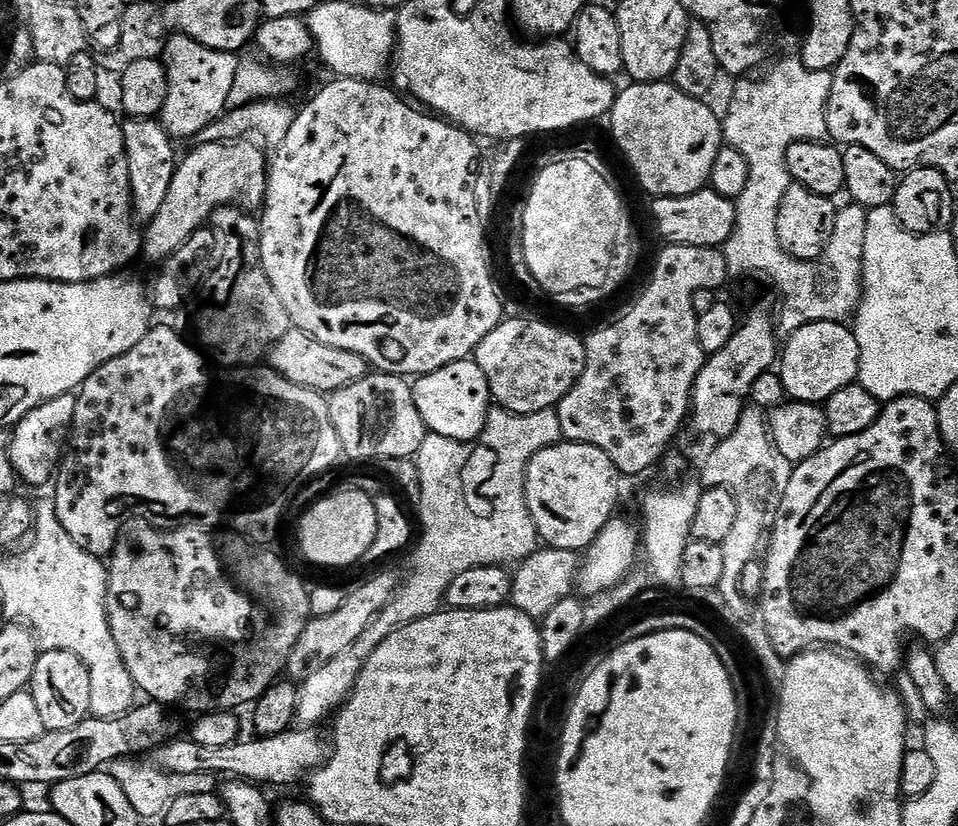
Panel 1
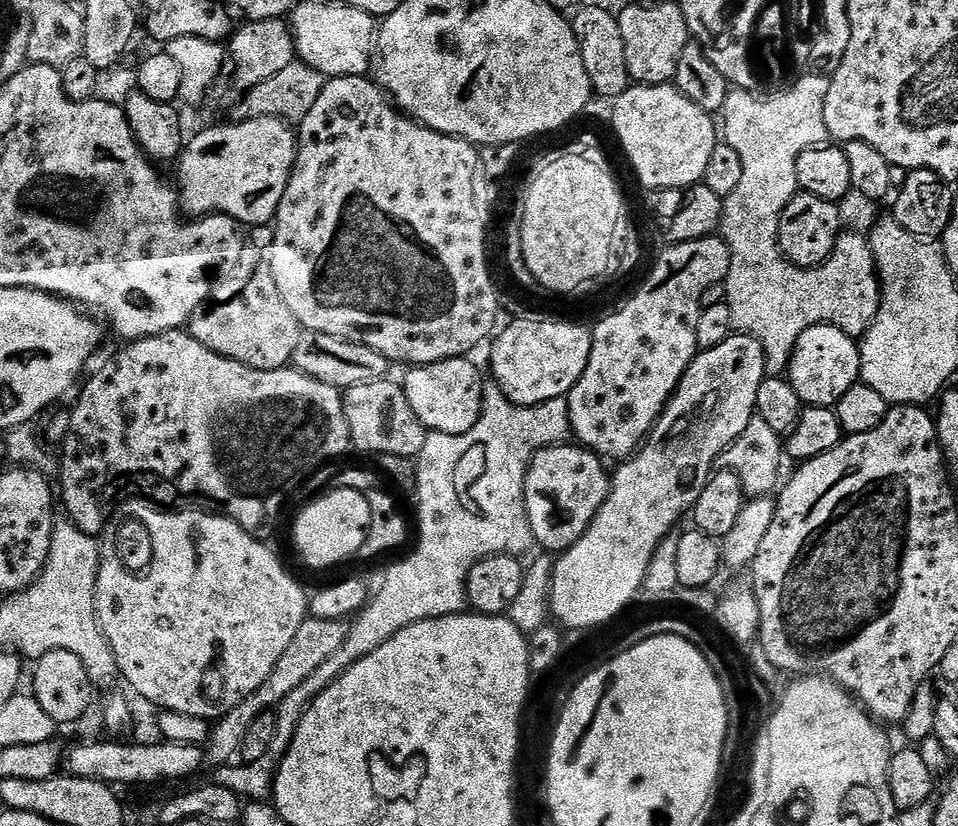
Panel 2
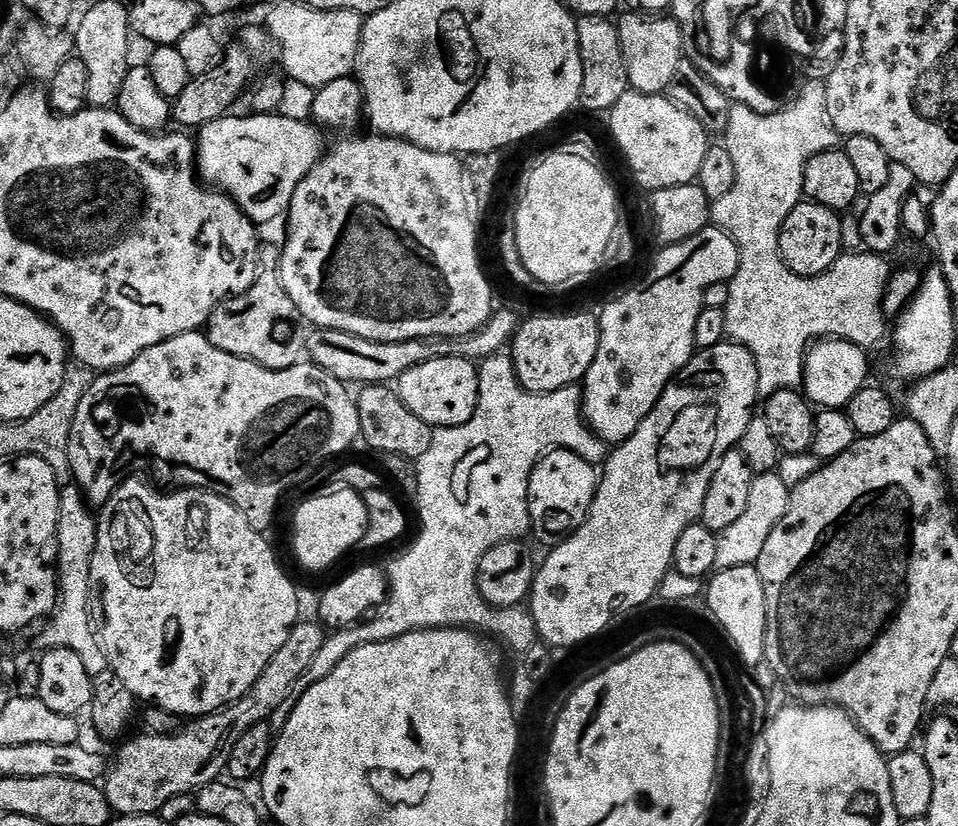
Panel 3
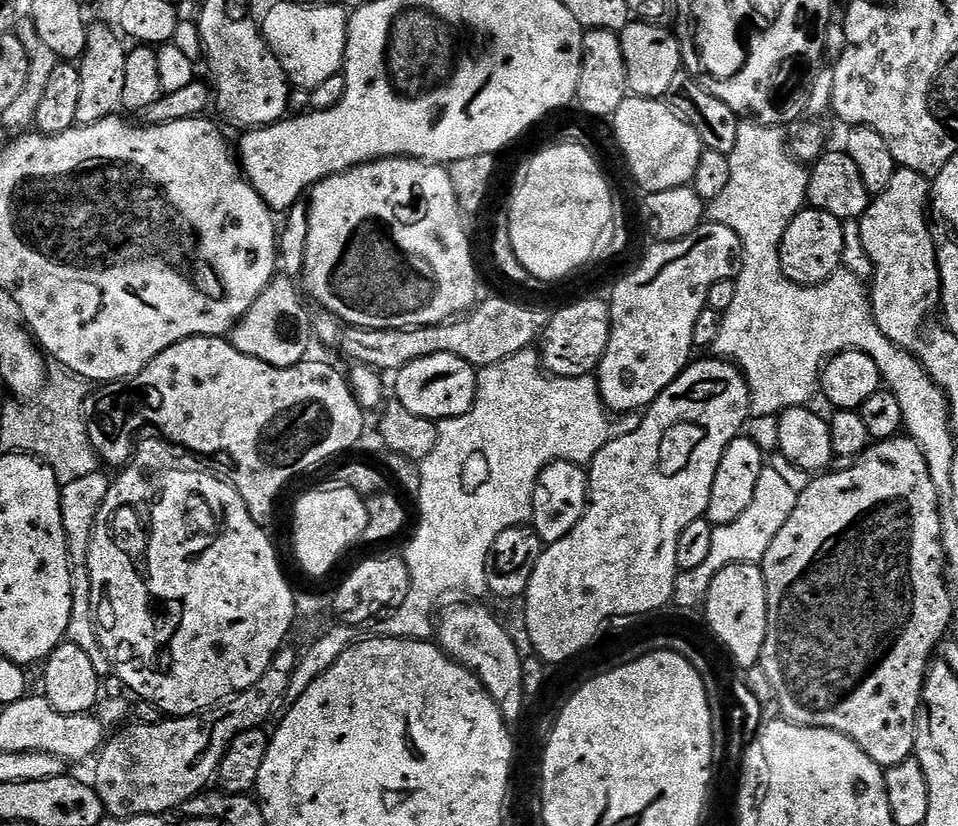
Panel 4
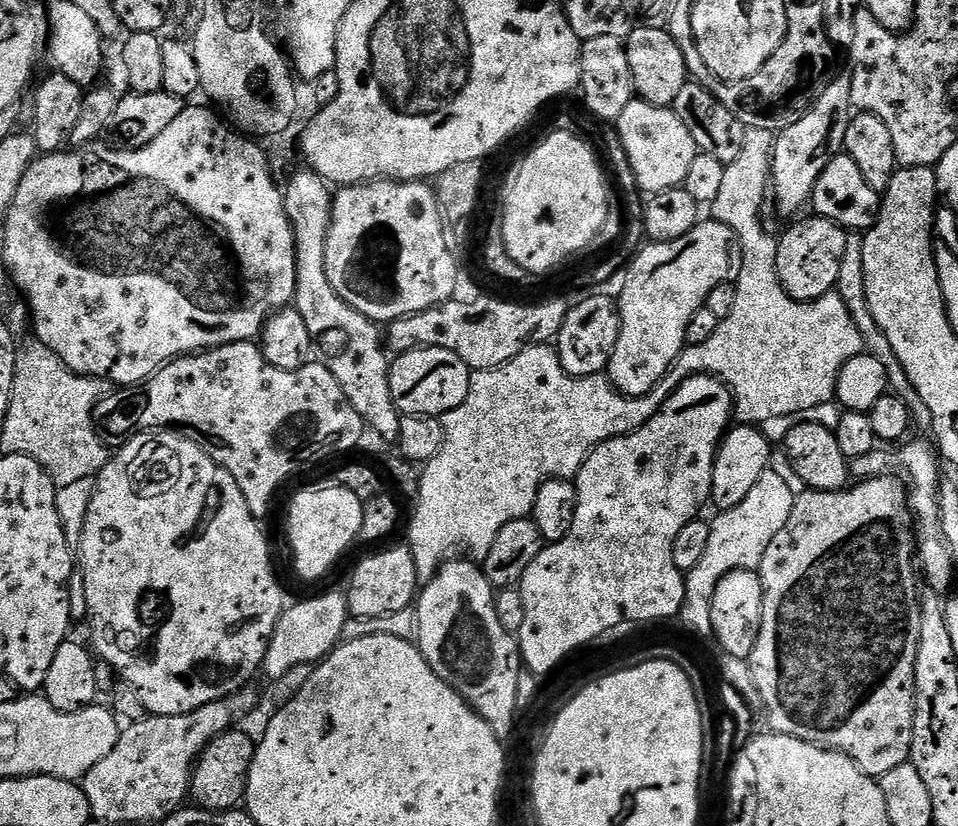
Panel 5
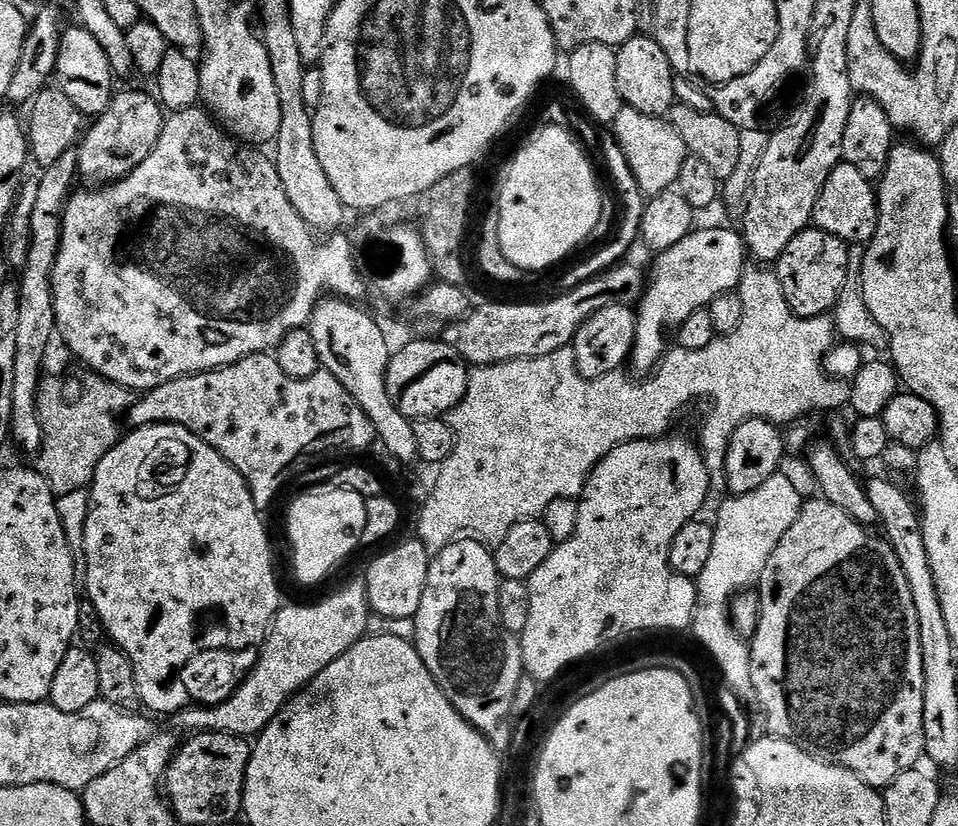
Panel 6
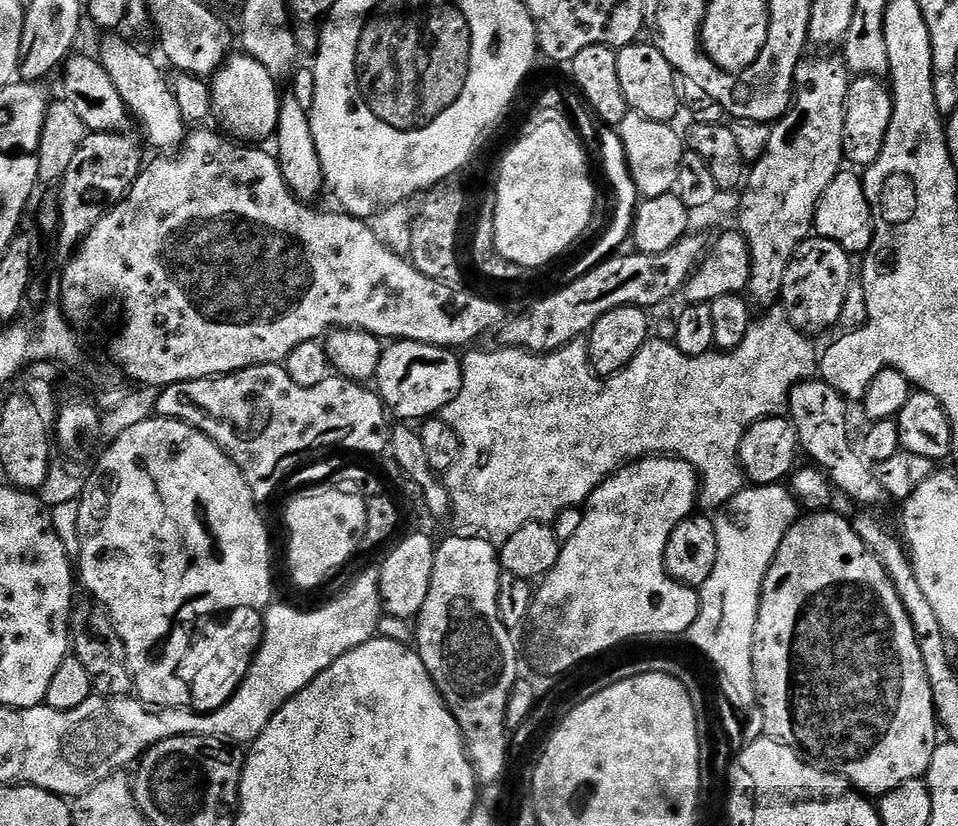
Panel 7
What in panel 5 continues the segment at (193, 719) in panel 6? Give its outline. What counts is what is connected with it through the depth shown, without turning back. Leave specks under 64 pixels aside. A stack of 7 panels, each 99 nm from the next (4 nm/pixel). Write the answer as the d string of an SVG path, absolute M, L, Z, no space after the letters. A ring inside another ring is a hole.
M343 591L328 592L325 596L304 600L293 608L292 605L285 607L284 615L276 623L272 641L268 644L262 672L269 678L277 678L299 664L315 665L341 643L349 619L348 598Z

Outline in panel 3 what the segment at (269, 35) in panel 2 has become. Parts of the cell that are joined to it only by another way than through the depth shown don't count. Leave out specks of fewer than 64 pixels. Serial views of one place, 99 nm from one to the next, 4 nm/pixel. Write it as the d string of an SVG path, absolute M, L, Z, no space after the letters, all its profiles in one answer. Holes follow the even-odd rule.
M263 27L248 28L241 38L240 44L232 44L223 49L220 61L206 74L194 76L191 82L182 90L182 94L177 98L172 106L172 120L175 121L181 129L199 130L205 124L221 120L224 116L233 111L236 99L249 91L250 85L257 79L256 63L270 52L270 37Z

